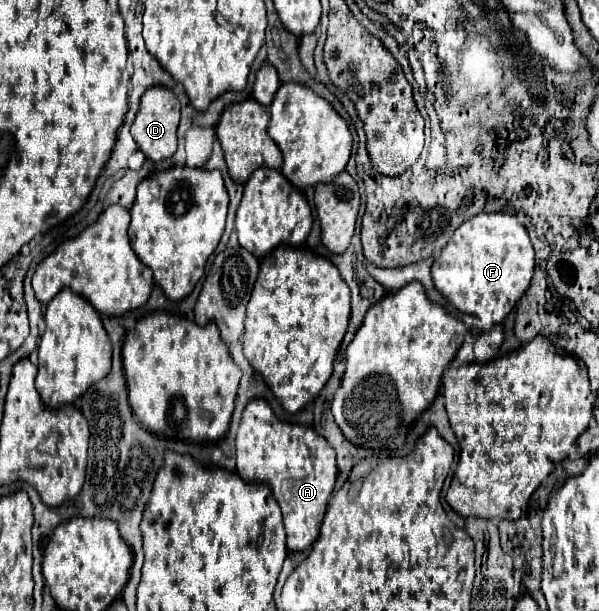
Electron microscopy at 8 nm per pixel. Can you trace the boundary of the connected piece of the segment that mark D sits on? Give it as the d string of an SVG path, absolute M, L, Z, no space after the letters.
M150 87L150 91L146 91L142 95L140 111L138 111L134 125L132 125L132 137L138 143L140 151L148 159L152 159L152 161L168 159L176 153L178 121L180 121L180 103L178 103L176 95L166 87Z

